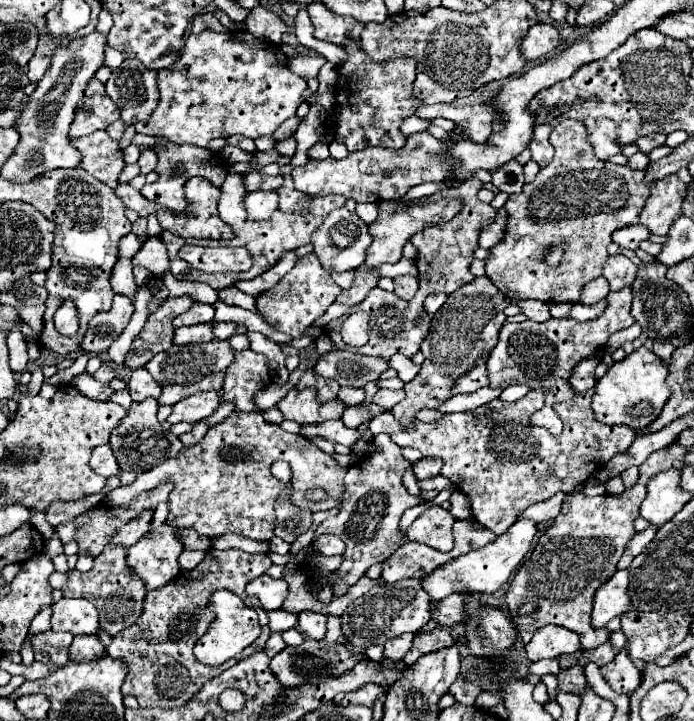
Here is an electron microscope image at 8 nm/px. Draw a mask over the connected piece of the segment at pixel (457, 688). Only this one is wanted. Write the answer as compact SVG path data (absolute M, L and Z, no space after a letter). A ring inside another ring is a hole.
M458 679L452 683L452 687L448 689L448 693L458 701L458 703L464 703L464 705L474 705L478 693L482 689L470 681L464 681L464 679Z

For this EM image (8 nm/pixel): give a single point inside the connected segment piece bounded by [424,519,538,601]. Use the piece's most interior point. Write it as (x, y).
(486, 569)

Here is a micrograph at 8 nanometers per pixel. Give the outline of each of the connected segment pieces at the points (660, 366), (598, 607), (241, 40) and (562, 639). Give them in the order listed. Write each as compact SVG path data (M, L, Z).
M642 345L634 353L626 355L624 361L608 367L608 373L596 381L596 395L592 397L594 417L606 425L630 425L634 429L648 427L652 421L658 419L662 407L670 397L666 377L666 363Z
M616 571L610 581L606 581L594 599L592 627L604 627L610 619L630 611L628 597L628 571Z
M190 33L178 69L158 73L160 101L148 121L136 123L136 131L164 137L170 143L192 143L206 147L210 139L244 135L258 139L272 135L286 119L296 115L306 81L288 69L282 49L250 33Z
M548 625L544 629L538 629L532 637L532 641L526 645L526 655L528 659L540 661L540 659L556 659L558 655L564 653L574 653L582 651L580 635L576 635L570 629L560 629L554 625Z

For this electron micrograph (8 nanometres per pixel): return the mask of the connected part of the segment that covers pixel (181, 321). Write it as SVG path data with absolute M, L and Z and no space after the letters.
M194 303L186 313L178 315L174 319L174 327L184 327L184 325L198 325L198 323L208 323L214 319L214 307L212 305L202 305Z

